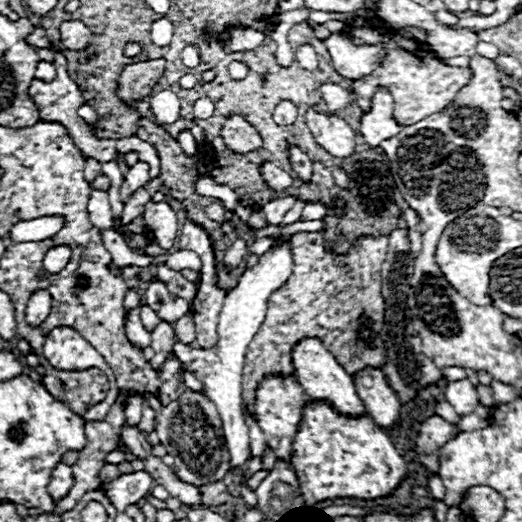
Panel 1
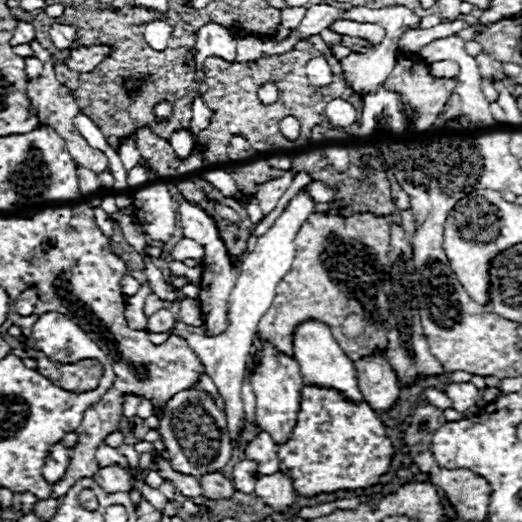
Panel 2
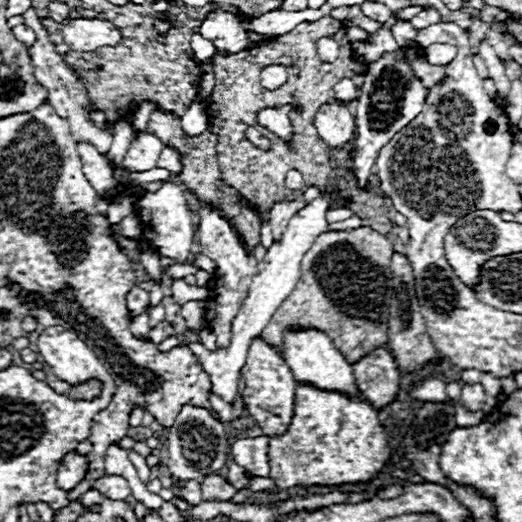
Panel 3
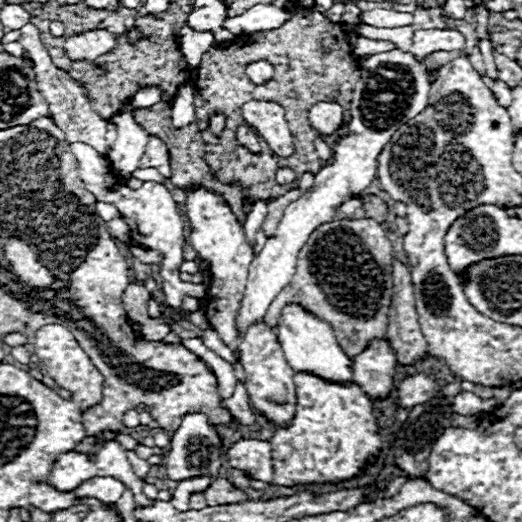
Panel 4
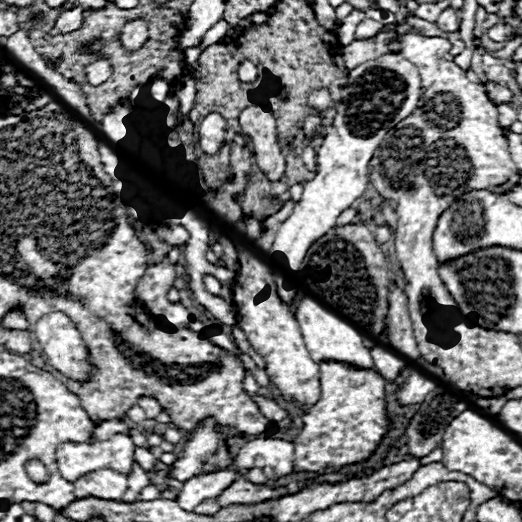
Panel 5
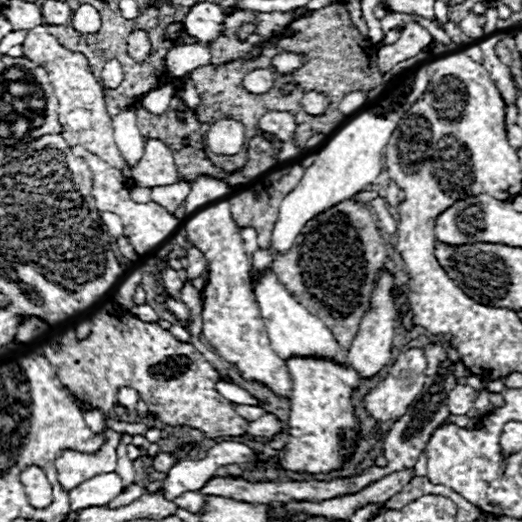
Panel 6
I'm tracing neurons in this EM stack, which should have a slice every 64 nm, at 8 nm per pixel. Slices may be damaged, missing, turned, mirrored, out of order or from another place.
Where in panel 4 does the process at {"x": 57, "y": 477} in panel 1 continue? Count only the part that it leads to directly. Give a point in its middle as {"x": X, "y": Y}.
{"x": 69, "y": 471}

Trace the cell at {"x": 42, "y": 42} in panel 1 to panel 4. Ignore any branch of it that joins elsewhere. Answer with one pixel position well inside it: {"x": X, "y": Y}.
{"x": 13, "y": 17}

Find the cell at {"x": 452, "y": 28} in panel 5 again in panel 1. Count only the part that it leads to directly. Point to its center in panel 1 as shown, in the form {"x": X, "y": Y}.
{"x": 456, "y": 2}

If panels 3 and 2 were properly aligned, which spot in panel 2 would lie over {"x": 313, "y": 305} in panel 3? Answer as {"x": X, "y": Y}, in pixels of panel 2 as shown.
{"x": 310, "y": 286}

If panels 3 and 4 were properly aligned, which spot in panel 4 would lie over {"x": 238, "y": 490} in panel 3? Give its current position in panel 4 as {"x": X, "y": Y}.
{"x": 243, "y": 494}

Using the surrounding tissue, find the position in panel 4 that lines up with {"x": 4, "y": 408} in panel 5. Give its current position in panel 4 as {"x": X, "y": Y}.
{"x": 5, "y": 419}

